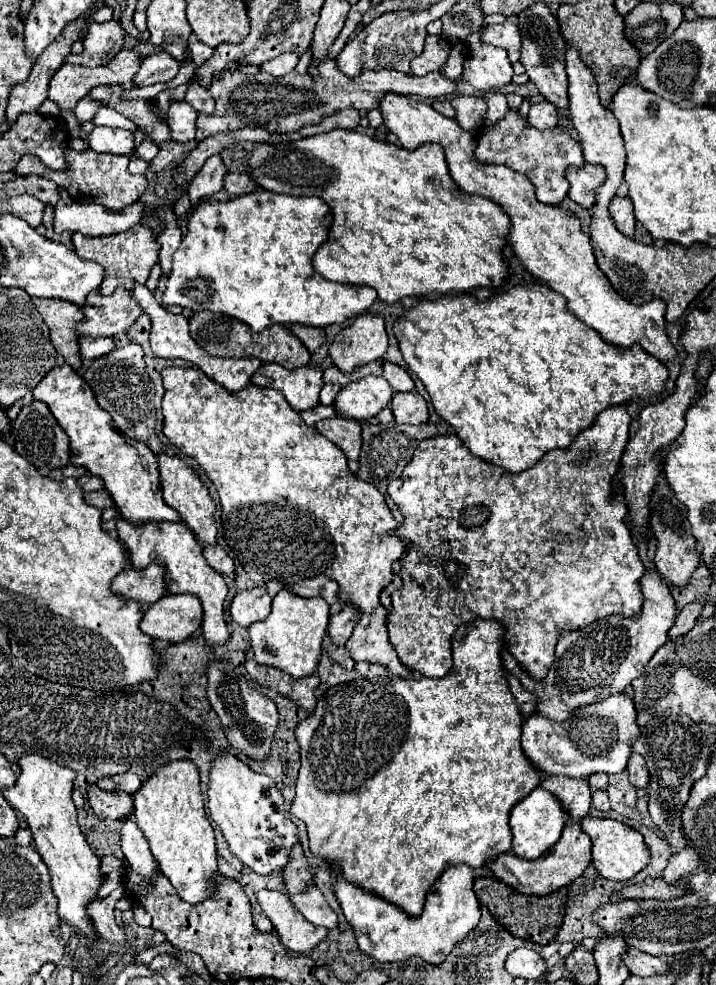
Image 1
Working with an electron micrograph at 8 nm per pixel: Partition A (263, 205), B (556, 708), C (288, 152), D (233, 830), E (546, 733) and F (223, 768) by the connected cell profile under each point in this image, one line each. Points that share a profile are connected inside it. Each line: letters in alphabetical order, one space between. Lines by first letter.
A
B
C
D F
E

